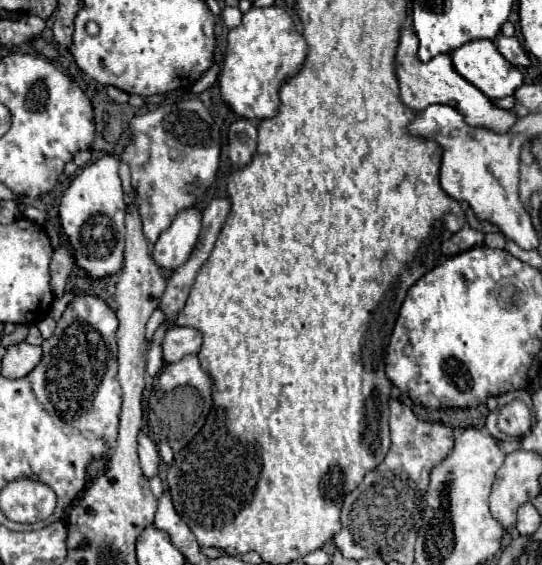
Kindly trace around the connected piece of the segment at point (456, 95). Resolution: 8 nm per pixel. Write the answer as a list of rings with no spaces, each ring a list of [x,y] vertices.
[[[402,29],[400,31],[400,39],[398,39],[398,49],[396,49],[396,61],[394,61],[394,71],[396,71],[396,79],[400,85],[400,99],[406,107],[410,107],[412,111],[422,111],[428,105],[434,103],[442,103],[442,105],[450,105],[454,109],[458,109],[466,123],[472,127],[488,127],[496,133],[506,133],[514,123],[516,123],[516,115],[512,111],[506,109],[498,109],[490,103],[490,99],[478,91],[472,83],[468,83],[464,77],[460,77],[448,55],[438,55],[434,59],[430,59],[428,63],[422,63],[416,55],[418,51],[418,39],[414,35],[412,29]]]

